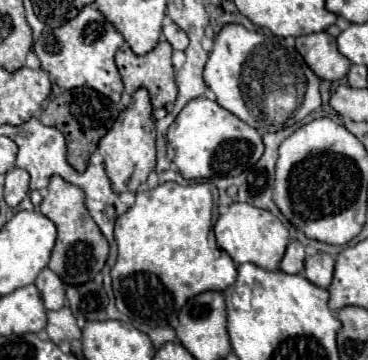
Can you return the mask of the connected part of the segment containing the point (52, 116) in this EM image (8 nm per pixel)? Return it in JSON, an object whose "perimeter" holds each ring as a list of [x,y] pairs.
{"perimeter":[[[73,88],[59,96],[55,96],[43,110],[41,110],[41,122],[45,126],[53,126],[61,130],[67,138],[67,160],[77,170],[83,172],[87,168],[89,156],[95,152],[99,140],[109,132],[113,122],[117,120],[119,110],[117,106],[103,94],[99,94],[93,88]]]}

